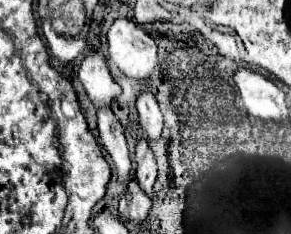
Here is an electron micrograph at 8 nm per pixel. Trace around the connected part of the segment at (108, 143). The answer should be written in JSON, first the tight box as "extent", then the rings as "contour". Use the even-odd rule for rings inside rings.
{"extent":[98,110,132,182],"contour":[[[110,110],[98,112],[98,132],[100,132],[100,140],[102,140],[104,150],[108,152],[110,160],[114,162],[118,182],[126,182],[132,164],[130,164],[130,158],[128,158],[124,128]]]}

